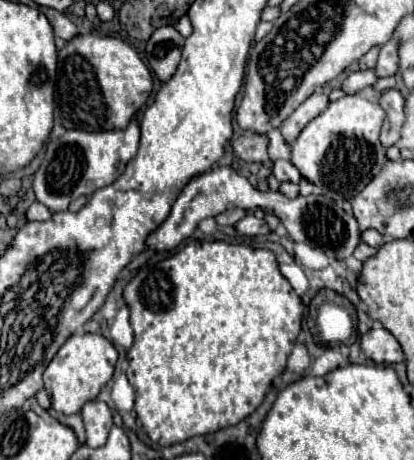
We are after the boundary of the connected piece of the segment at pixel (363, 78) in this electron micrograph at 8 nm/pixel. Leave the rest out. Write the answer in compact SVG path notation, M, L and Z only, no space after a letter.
M358 70L358 72L352 72L346 76L344 84L342 84L342 90L346 94L354 94L354 92L360 92L368 86L372 86L376 82L376 74L374 70Z

